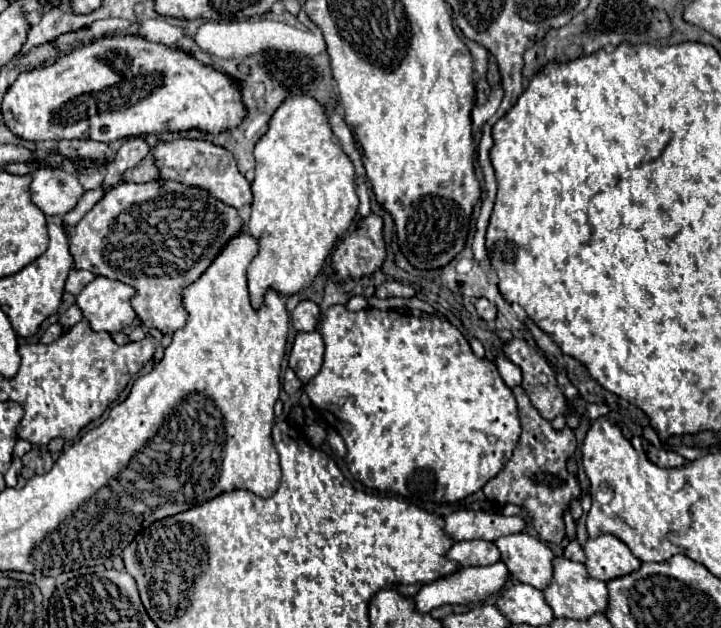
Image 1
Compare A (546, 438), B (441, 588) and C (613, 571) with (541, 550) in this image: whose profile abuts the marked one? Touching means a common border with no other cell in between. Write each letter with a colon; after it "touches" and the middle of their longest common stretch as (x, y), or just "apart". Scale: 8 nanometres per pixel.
A: touches (543, 540)
B: touches (507, 567)
C: apart

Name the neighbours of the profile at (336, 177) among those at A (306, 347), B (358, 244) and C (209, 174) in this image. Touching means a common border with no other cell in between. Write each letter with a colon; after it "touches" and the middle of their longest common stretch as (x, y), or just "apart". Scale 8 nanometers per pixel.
A: apart
B: touches (341, 238)
C: touches (251, 196)

